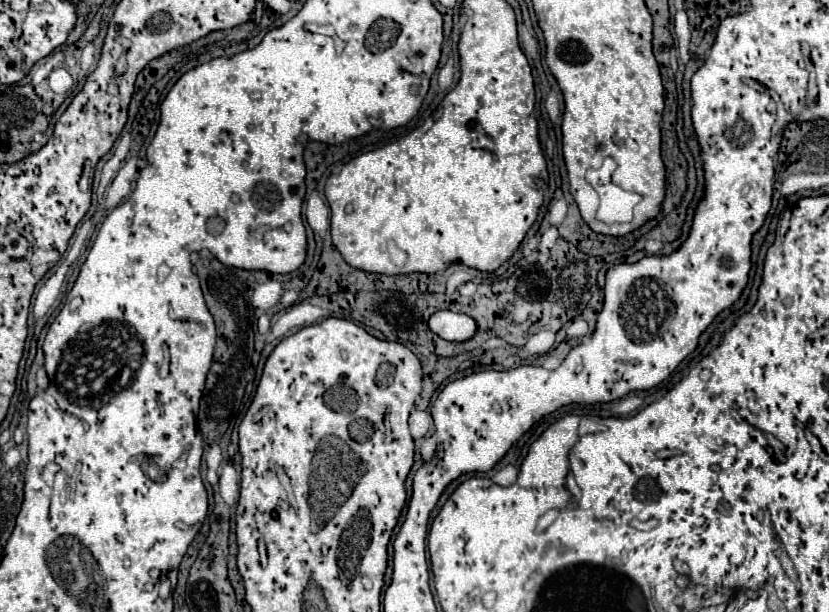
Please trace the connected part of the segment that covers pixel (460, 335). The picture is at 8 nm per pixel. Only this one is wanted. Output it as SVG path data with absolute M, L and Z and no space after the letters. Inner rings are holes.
M437 311L429 319L429 329L445 341L469 341L477 331L477 323L469 315Z

